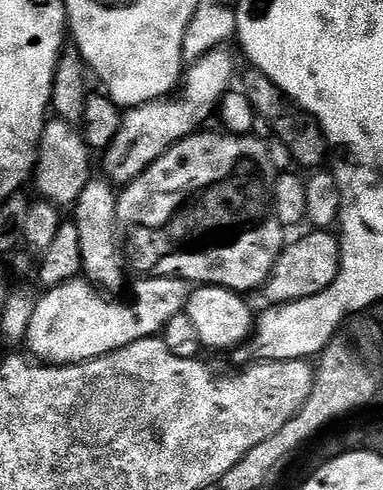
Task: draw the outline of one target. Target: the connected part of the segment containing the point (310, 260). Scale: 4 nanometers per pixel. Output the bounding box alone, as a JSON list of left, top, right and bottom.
[260,229,342,304]

